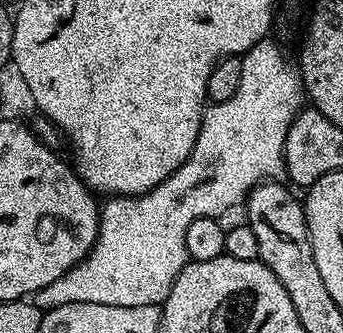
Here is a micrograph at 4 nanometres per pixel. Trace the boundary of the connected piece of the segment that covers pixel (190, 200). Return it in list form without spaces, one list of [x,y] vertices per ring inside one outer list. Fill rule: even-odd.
[[[267,38],[260,41],[256,46],[252,46],[241,57],[242,73],[240,74],[240,86],[236,90],[236,94],[232,94],[232,98],[228,98],[228,102],[220,102],[219,104],[210,104],[205,109],[202,117],[202,129],[196,138],[196,146],[192,150],[192,154],[184,163],[170,176],[160,187],[154,188],[153,191],[145,196],[137,198],[116,198],[103,203],[98,214],[98,232],[94,238],[94,244],[91,245],[89,251],[82,260],[79,261],[74,268],[70,268],[60,278],[56,278],[56,282],[48,282],[48,286],[44,286],[39,292],[33,293],[32,301],[35,306],[43,310],[59,308],[60,306],[68,306],[69,304],[99,304],[100,306],[159,306],[166,303],[168,294],[172,290],[172,286],[176,282],[176,278],[180,274],[182,267],[188,263],[186,255],[186,239],[188,238],[188,226],[192,226],[192,222],[196,222],[196,218],[204,218],[212,216],[221,217],[221,212],[226,212],[229,208],[234,208],[238,203],[245,201],[259,185],[267,182],[277,181],[279,178],[285,177],[286,173],[286,139],[288,132],[299,112],[304,107],[304,89],[302,87],[302,73],[292,61],[286,57],[286,52],[280,45],[274,41],[274,38]]]

